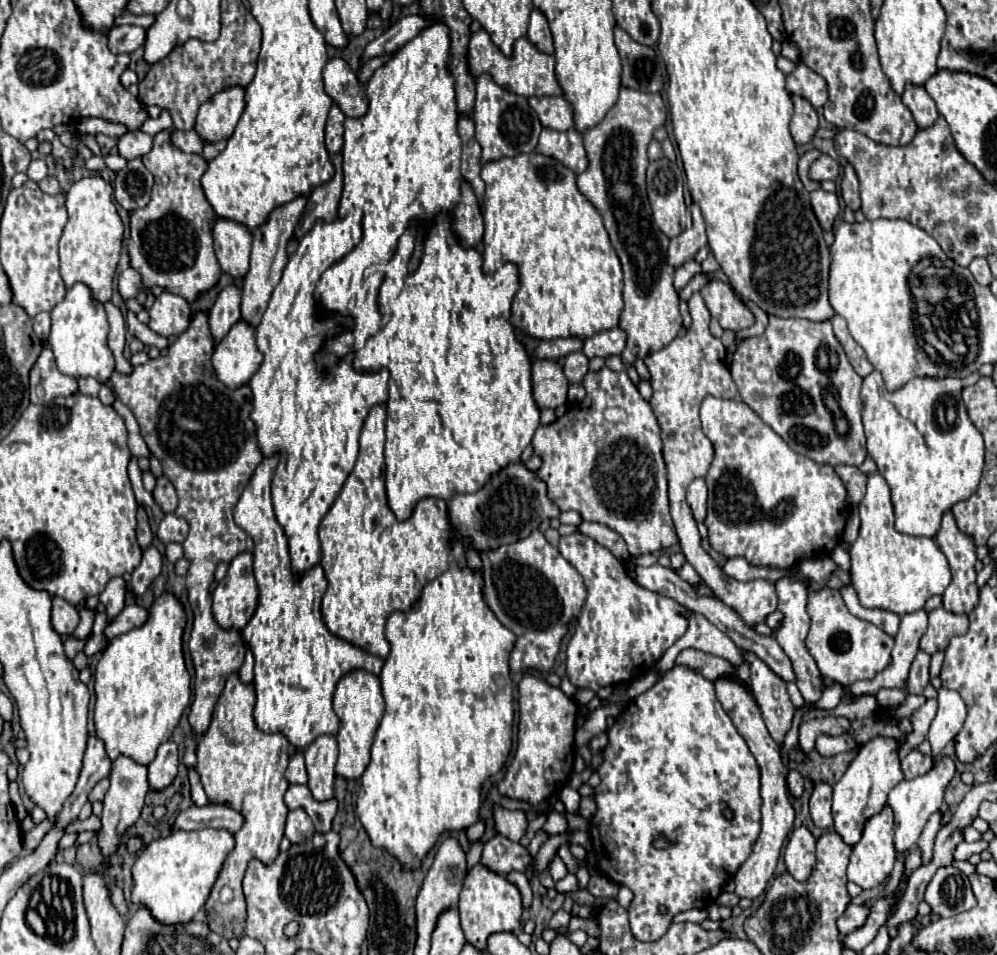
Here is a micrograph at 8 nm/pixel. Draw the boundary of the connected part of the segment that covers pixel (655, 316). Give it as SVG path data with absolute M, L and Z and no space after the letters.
M620 88L620 98L614 108L606 114L606 118L588 128L582 134L584 148L588 152L590 166L586 172L578 176L580 192L596 206L596 210L604 218L604 226L610 234L610 242L622 262L624 268L624 310L620 314L620 328L628 332L628 342L622 352L622 360L632 364L636 358L644 358L650 350L660 350L676 338L678 330L682 328L682 316L678 310L678 294L674 288L674 268L668 266L666 250L668 250L668 236L660 232L660 228L652 222L652 208L646 196L646 168L648 168L648 144L652 142L652 132L662 126L666 120L666 106L662 96L640 92L634 88Z

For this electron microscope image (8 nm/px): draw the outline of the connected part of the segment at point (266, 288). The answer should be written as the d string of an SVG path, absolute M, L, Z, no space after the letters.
M298 196L292 202L276 206L276 210L272 210L272 214L268 214L268 220L262 226L258 226L252 234L254 242L252 242L250 270L244 276L244 284L242 284L242 318L246 322L250 322L252 326L256 326L260 322L260 318L268 306L268 300L272 296L272 290L280 282L282 270L288 262L286 244L288 244L288 238L292 238L292 234L294 234L294 228L304 212L306 202L308 202L306 196Z

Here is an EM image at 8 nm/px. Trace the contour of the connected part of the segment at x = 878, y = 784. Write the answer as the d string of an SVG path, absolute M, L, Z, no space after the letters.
M884 736L872 738L870 742L860 746L856 758L850 762L844 776L834 784L834 800L832 800L834 830L850 846L854 846L860 840L864 822L886 804L888 792L892 790L892 786L896 786L896 782L904 780L898 748L900 748L900 744L896 738L884 738Z

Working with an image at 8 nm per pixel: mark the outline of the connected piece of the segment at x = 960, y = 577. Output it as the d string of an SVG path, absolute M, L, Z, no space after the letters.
M950 510L944 512L944 516L942 516L942 528L936 534L936 542L938 542L940 550L944 552L944 556L948 558L950 568L952 568L952 584L944 592L944 608L954 614L970 614L974 610L974 606L978 604L978 586L976 586L976 570L974 570L976 544L974 544L972 536L962 534L958 530L956 518Z

